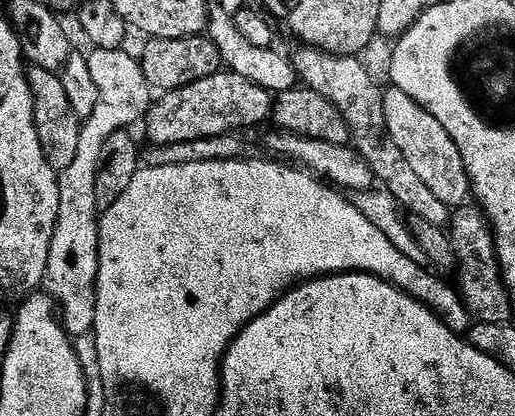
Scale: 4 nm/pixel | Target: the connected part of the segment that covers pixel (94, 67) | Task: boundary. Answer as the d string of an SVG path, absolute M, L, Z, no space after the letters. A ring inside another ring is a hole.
M93 49L87 58L93 83L97 85L98 99L93 113L81 125L81 140L77 145L77 154L73 157L69 168L61 171L58 183L58 219L54 227L54 235L50 241L49 261L43 282L44 290L58 305L61 322L69 335L74 338L88 336L95 326L96 297L95 283L99 268L99 208L96 205L96 165L100 163L101 148L105 141L115 132L133 127L150 111L153 102L153 92L145 79L144 71L139 65L139 59L131 56L127 50L97 50Z

